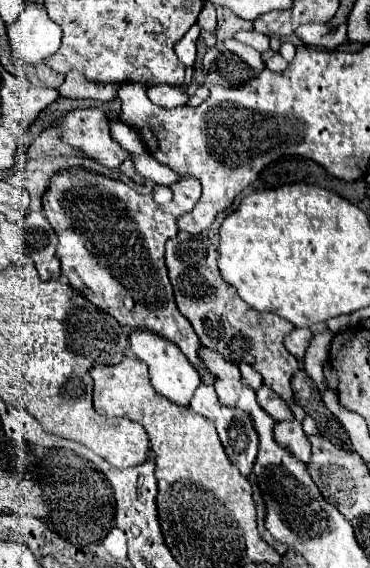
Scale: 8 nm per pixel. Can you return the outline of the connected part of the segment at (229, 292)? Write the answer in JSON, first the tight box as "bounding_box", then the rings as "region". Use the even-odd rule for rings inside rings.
{"bounding_box":[165,231,299,399],"region":[[[179,231],[165,245],[165,263],[169,269],[169,279],[175,289],[175,301],[183,317],[193,325],[199,341],[217,353],[221,353],[227,361],[239,365],[245,361],[255,371],[261,373],[263,383],[273,389],[283,399],[293,399],[291,377],[299,369],[297,359],[287,353],[283,345],[283,337],[291,333],[293,325],[283,321],[283,317],[259,313],[251,309],[237,291],[227,285],[217,269],[217,249],[209,241],[207,235],[191,235]]]}

